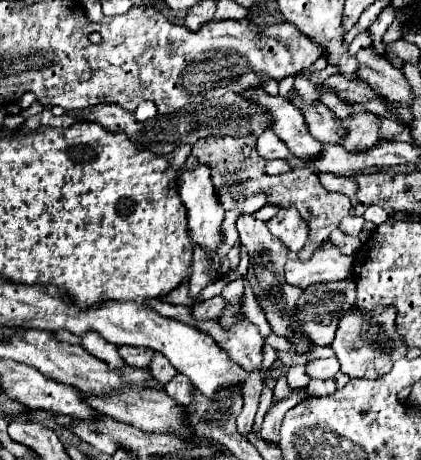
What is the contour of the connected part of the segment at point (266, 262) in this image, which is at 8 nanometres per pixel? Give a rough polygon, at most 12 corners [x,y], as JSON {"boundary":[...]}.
{"boundary":[[237,219],[249,251],[247,281],[271,331],[295,353],[313,343],[303,333],[301,287],[283,277],[287,247],[265,221]]}

